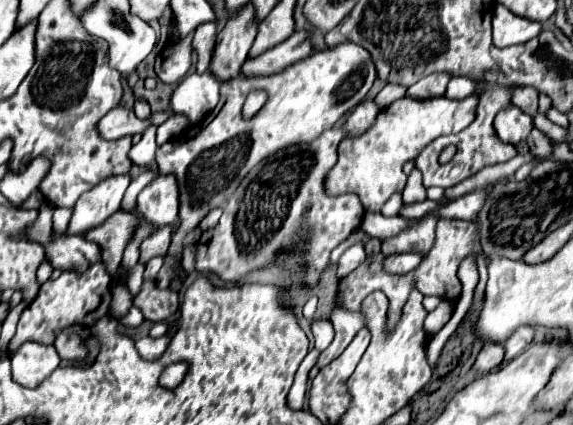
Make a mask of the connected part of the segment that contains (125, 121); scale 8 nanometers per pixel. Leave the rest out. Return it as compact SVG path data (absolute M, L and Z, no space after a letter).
M115 107L115 111L109 111L99 121L99 133L107 141L115 141L115 139L121 139L121 137L127 137L127 135L143 135L149 125L159 127L171 115L175 115L175 113L173 111L161 111L161 113L153 113L149 119L137 119L131 109Z

